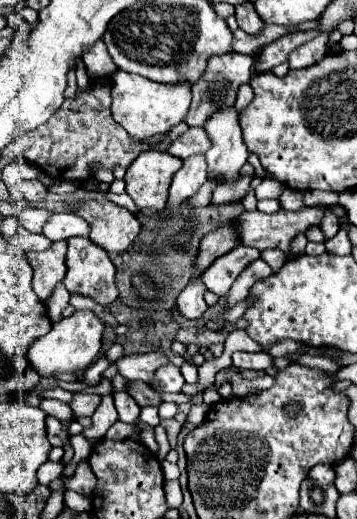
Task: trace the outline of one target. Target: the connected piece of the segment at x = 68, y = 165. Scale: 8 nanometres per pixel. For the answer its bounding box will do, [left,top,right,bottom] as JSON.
[18,81,152,181]

